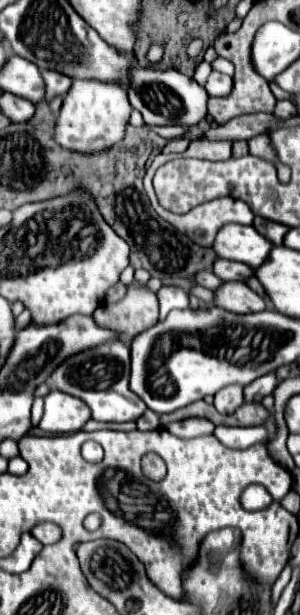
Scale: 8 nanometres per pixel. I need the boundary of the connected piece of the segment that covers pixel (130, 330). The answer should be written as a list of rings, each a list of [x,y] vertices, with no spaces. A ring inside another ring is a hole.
[[[133,282],[121,302],[97,308],[93,318],[97,326],[105,326],[105,330],[117,330],[119,338],[131,340],[137,334],[149,330],[149,326],[157,324],[157,310],[157,296],[141,288],[139,282]]]

